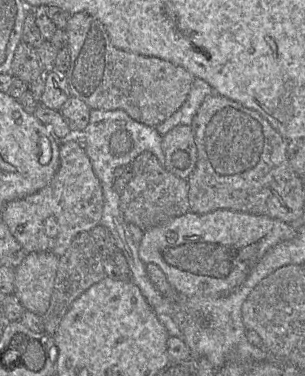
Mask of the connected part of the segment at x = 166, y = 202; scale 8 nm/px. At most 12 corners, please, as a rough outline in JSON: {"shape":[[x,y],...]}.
{"shape":[[149,151],[120,195],[128,224],[146,231],[189,212],[188,180]]}

